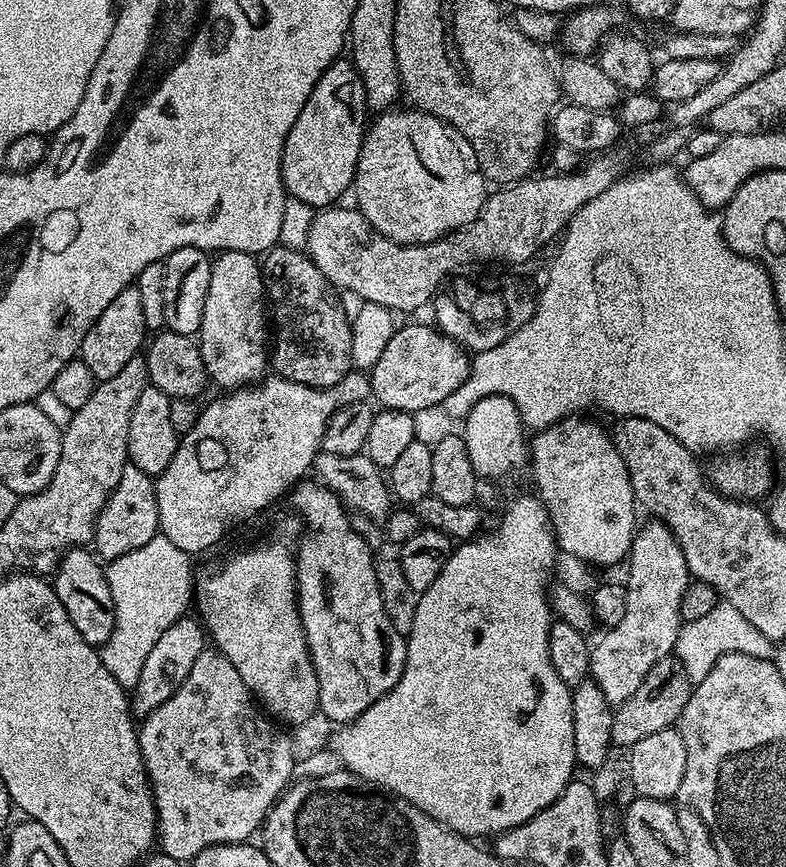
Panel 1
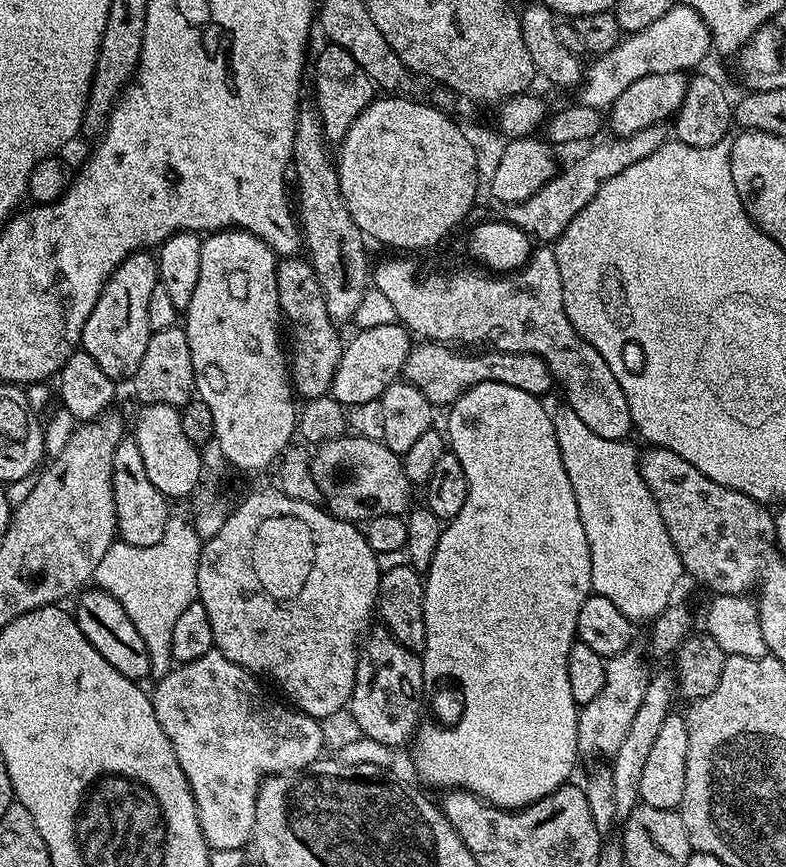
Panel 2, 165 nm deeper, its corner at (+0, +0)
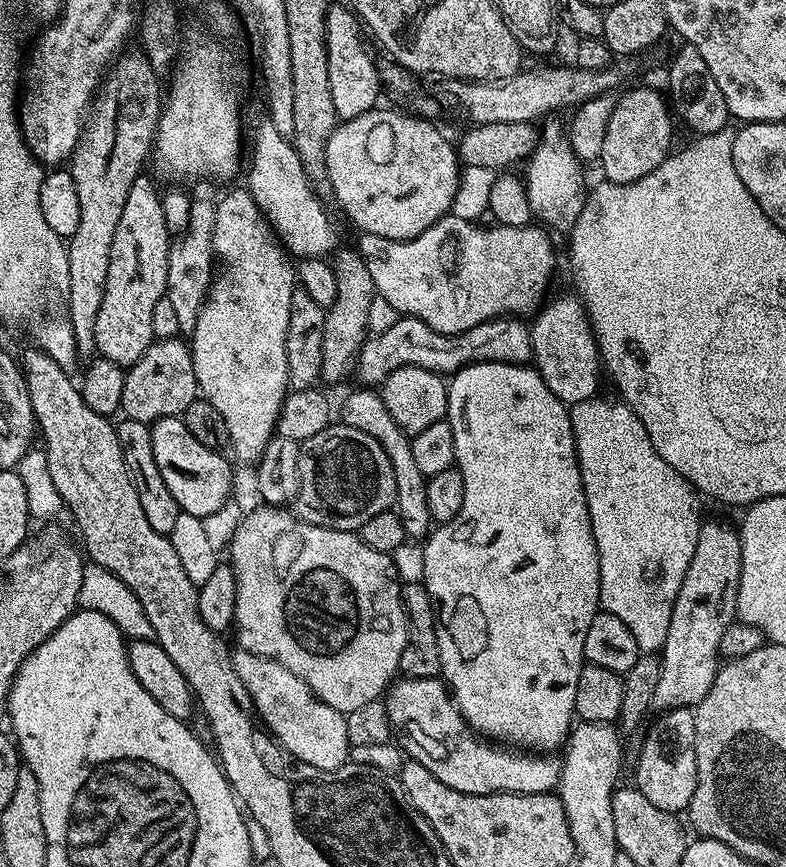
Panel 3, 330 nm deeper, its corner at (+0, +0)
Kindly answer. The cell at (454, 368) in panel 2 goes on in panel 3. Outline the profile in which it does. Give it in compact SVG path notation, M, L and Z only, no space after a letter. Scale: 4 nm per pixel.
M575 294L560 296L556 300L556 316L535 317L532 330L532 358L536 373L550 386L550 394L569 406L593 399L602 376L600 347L596 344L596 333L588 321L588 312L580 297Z

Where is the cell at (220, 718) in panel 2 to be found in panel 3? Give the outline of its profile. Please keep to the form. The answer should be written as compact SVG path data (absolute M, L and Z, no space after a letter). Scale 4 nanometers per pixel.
M240 654L235 657L236 674L248 688L252 708L261 725L292 756L322 770L334 770L349 763L345 713L326 706L296 674L270 658Z

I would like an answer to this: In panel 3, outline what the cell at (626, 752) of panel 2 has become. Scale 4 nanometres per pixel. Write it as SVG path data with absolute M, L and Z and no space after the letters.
M716 520L701 523L698 546L694 546L690 570L686 570L686 578L682 578L682 590L678 590L674 614L670 614L670 630L658 653L660 673L658 690L654 690L652 699L653 709L687 708L706 698L718 671L716 660L720 656L722 634L726 626L737 619L736 595L741 570L739 531Z

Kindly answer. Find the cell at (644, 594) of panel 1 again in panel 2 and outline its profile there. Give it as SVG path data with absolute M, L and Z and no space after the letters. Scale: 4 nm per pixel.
M633 646L622 654L611 657L606 663L606 686L602 686L598 698L594 702L586 702L579 709L577 749L588 756L615 756L618 746L626 739L630 726L638 709L642 707L642 698L646 698L646 686L650 679L650 671L640 657L639 647Z

